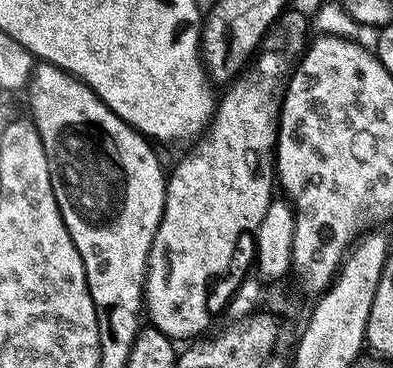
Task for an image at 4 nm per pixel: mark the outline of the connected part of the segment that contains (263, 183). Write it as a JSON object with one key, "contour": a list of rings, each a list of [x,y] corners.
{"contour":[[[261,51],[244,68],[242,72],[231,83],[227,85],[228,93],[223,97],[219,97],[216,111],[212,115],[212,122],[208,125],[203,136],[199,137],[196,149],[189,156],[184,156],[176,164],[176,169],[171,169],[170,175],[167,177],[166,198],[164,199],[164,213],[162,214],[162,222],[158,226],[158,230],[152,239],[150,246],[150,254],[148,255],[148,273],[144,279],[144,307],[146,316],[150,319],[151,327],[162,330],[162,334],[166,334],[173,342],[191,341],[193,338],[199,337],[201,334],[207,333],[208,328],[208,287],[212,284],[215,276],[220,276],[232,264],[232,255],[236,252],[236,243],[243,238],[244,235],[255,233],[257,226],[262,222],[262,214],[266,214],[266,210],[270,206],[270,202],[274,199],[272,192],[272,184],[274,188],[274,153],[276,150],[276,129],[280,122],[280,106],[282,103],[282,93],[286,87],[286,77],[290,72],[290,64],[288,68],[288,60],[280,52],[264,52]]]}

